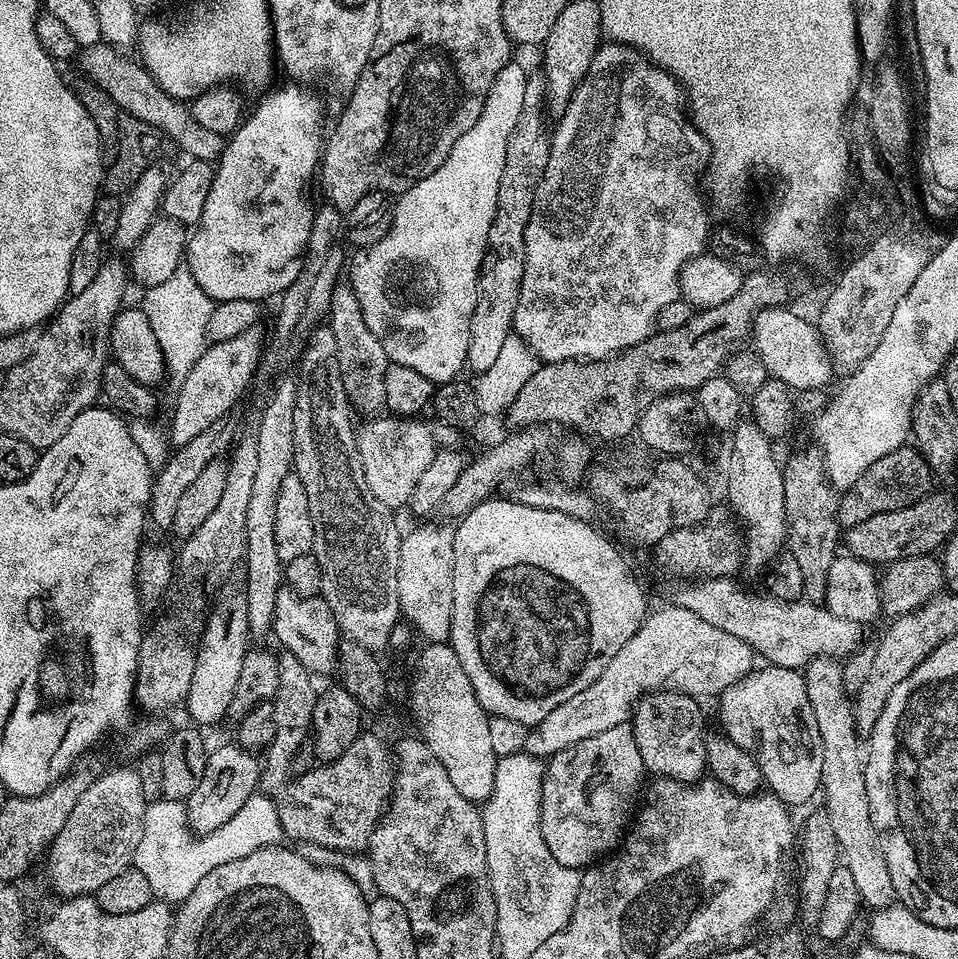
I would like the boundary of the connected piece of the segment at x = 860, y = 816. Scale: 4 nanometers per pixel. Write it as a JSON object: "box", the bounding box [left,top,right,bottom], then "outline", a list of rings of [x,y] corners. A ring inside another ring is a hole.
{"box":[802,658,894,910],"outline":[[[817,658],[808,661],[806,667],[803,669],[802,675],[806,682],[806,698],[810,698],[810,710],[814,710],[814,722],[818,722],[818,738],[822,738],[822,774],[820,775],[820,788],[822,789],[822,796],[824,792],[824,800],[826,811],[830,818],[830,826],[834,826],[834,838],[836,845],[840,848],[840,860],[842,866],[846,870],[850,870],[851,876],[854,878],[854,886],[858,886],[858,894],[861,901],[866,905],[869,904],[869,909],[875,910],[877,908],[885,908],[887,904],[893,903],[894,893],[892,890],[892,883],[890,882],[890,870],[888,869],[888,862],[886,859],[886,848],[882,843],[882,837],[877,832],[874,822],[870,818],[870,802],[868,801],[868,778],[865,769],[862,767],[862,748],[860,752],[861,737],[856,731],[856,723],[854,722],[854,714],[852,713],[853,701],[850,699],[849,691],[844,687],[844,670],[841,661],[836,658]]]}

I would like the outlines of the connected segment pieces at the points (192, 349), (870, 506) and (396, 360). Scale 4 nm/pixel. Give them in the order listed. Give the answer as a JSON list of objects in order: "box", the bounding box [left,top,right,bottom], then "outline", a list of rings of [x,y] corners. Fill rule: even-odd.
[{"box":[142,266,214,366],"outline":[[[181,266],[166,278],[166,282],[158,282],[158,286],[147,289],[143,293],[142,307],[146,318],[150,318],[150,330],[154,330],[154,338],[158,338],[158,346],[162,346],[165,361],[190,366],[198,358],[202,358],[204,349],[209,343],[208,323],[214,307],[214,301],[194,282],[194,274],[190,274],[187,266]]]},{"box":[838,446,934,525],"outline":[[[903,446],[878,459],[860,478],[840,496],[838,519],[841,525],[866,522],[874,514],[882,514],[886,510],[898,510],[918,502],[927,492],[933,491],[934,473],[928,467],[924,457],[912,446]]]},{"box":[350,62,529,385],"outline":[[[510,62],[494,78],[494,86],[490,86],[490,94],[486,94],[486,106],[482,106],[482,114],[458,142],[454,142],[454,150],[446,154],[446,162],[434,170],[434,174],[426,174],[426,178],[419,180],[410,190],[399,193],[398,199],[394,204],[394,219],[386,238],[374,242],[369,248],[359,249],[355,253],[356,257],[351,257],[352,277],[350,283],[354,294],[358,294],[358,306],[362,306],[362,318],[366,318],[366,326],[370,326],[374,338],[382,342],[382,350],[386,350],[389,361],[398,366],[410,366],[410,370],[418,370],[422,378],[430,378],[433,385],[444,385],[448,381],[455,381],[460,371],[465,371],[468,363],[468,347],[470,346],[470,318],[474,318],[474,306],[478,302],[480,293],[480,267],[484,261],[484,251],[488,248],[488,235],[490,234],[490,222],[494,222],[494,210],[498,202],[498,186],[502,178],[502,170],[506,166],[506,142],[510,134],[514,134],[514,124],[518,122],[518,114],[522,114],[522,101],[526,95],[526,82],[529,73],[524,72],[524,68],[517,62]]]}]

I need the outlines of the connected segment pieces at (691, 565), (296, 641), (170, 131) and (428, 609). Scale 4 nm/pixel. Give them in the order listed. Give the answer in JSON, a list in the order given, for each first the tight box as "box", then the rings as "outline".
[{"box":[655,506,744,578],"outline":[[[716,506],[709,512],[703,524],[696,524],[693,528],[679,528],[666,538],[655,541],[656,564],[668,576],[684,576],[680,578],[703,578],[705,576],[730,576],[737,575],[736,570],[741,567],[744,558],[744,537],[742,528],[734,519],[733,513],[727,507]]]},{"box":[271,586,342,674],"outline":[[[286,586],[281,587],[274,602],[271,635],[276,636],[277,642],[281,644],[279,647],[294,654],[310,674],[331,673],[335,669],[336,647],[341,642],[342,633],[323,596],[299,596]]]},{"box":[78,42,225,162],"outline":[[[101,42],[92,48],[83,49],[79,53],[78,61],[80,60],[80,68],[84,71],[81,73],[98,86],[102,86],[102,90],[106,90],[106,94],[110,94],[110,98],[114,98],[116,105],[127,115],[142,118],[142,122],[150,122],[150,126],[154,126],[157,132],[167,139],[169,136],[182,151],[189,152],[189,157],[209,162],[219,160],[224,152],[225,137],[194,122],[192,109],[185,101],[176,100],[170,94],[166,94],[166,90],[162,90],[162,86],[154,82],[143,63],[135,59],[127,60],[124,56],[127,55],[121,49]]]},{"box":[398,522,454,642],"outline":[[[430,522],[421,523],[421,524],[424,524],[421,526],[421,528],[414,529],[413,532],[409,534],[409,536],[407,533],[407,535],[405,535],[403,539],[401,539],[400,541],[400,553],[398,554],[398,602],[400,603],[400,615],[401,617],[403,617],[405,621],[407,621],[409,625],[411,625],[413,629],[415,629],[417,633],[419,633],[419,635],[421,632],[421,634],[425,636],[424,638],[425,641],[428,641],[428,642],[447,641],[448,635],[450,634],[450,622],[452,621],[452,611],[454,610],[454,582],[452,581],[452,575],[454,574],[454,528],[451,523],[449,525],[448,524],[426,524],[426,523],[430,523]]]}]

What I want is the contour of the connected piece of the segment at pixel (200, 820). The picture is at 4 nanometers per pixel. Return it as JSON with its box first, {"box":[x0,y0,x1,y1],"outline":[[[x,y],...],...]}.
{"box":[186,742,260,837],"outline":[[[235,742],[224,744],[221,748],[213,747],[209,751],[206,770],[202,770],[202,778],[186,802],[188,826],[195,835],[202,837],[220,828],[238,810],[242,810],[245,802],[257,791],[260,764],[252,756],[255,755],[249,749],[241,748]]]}

